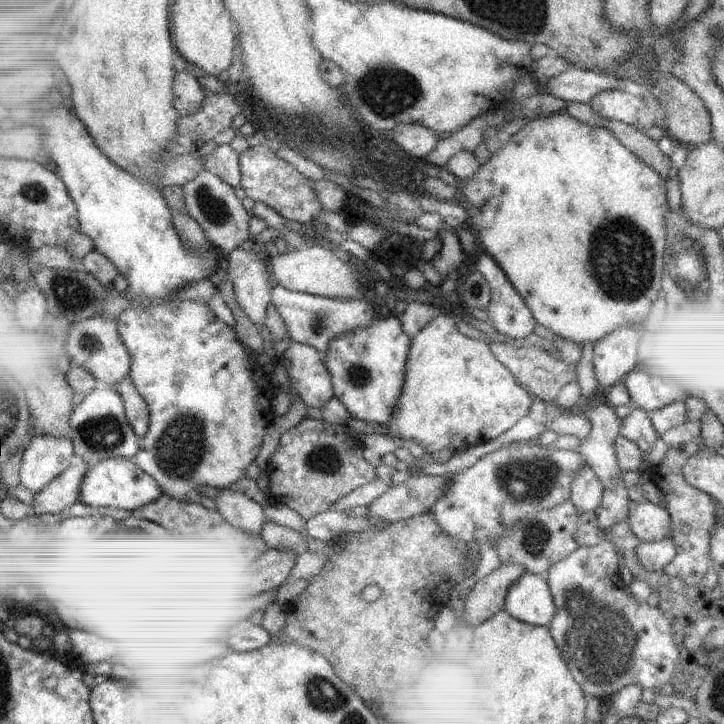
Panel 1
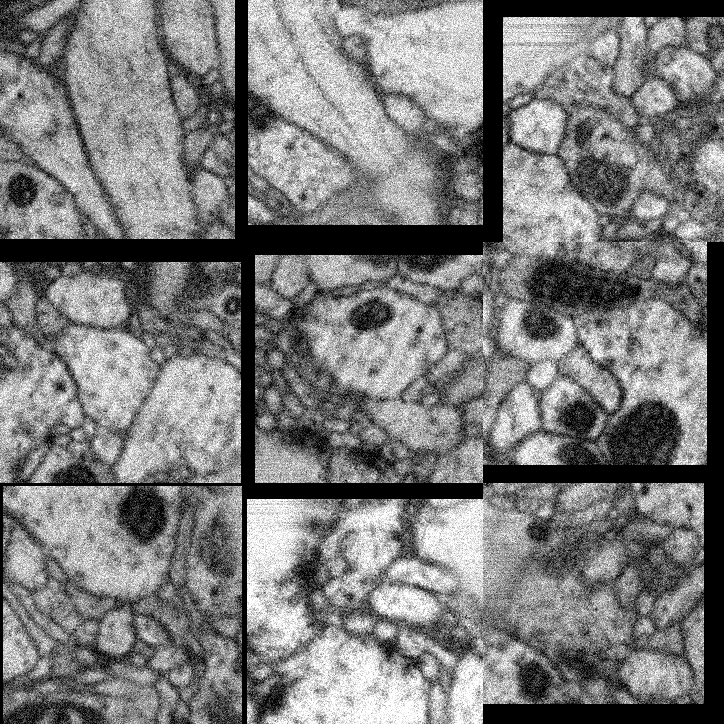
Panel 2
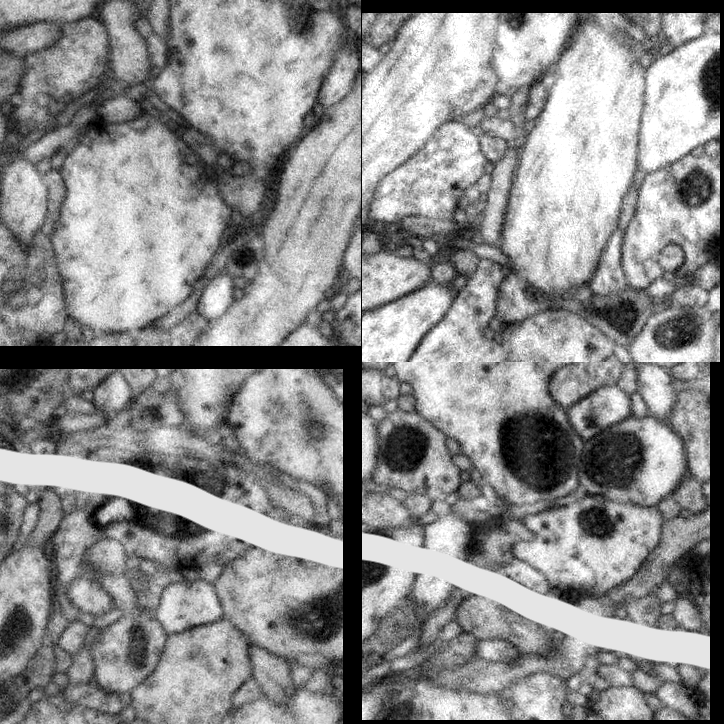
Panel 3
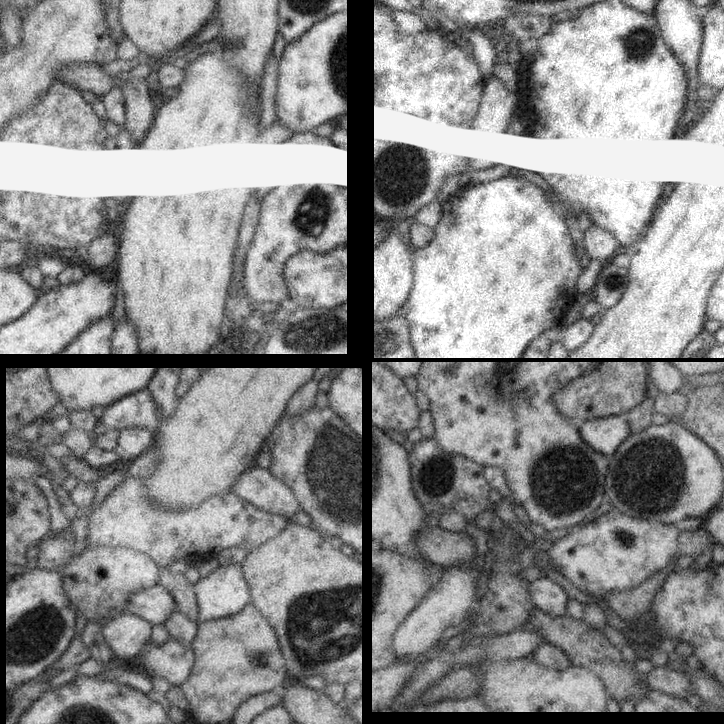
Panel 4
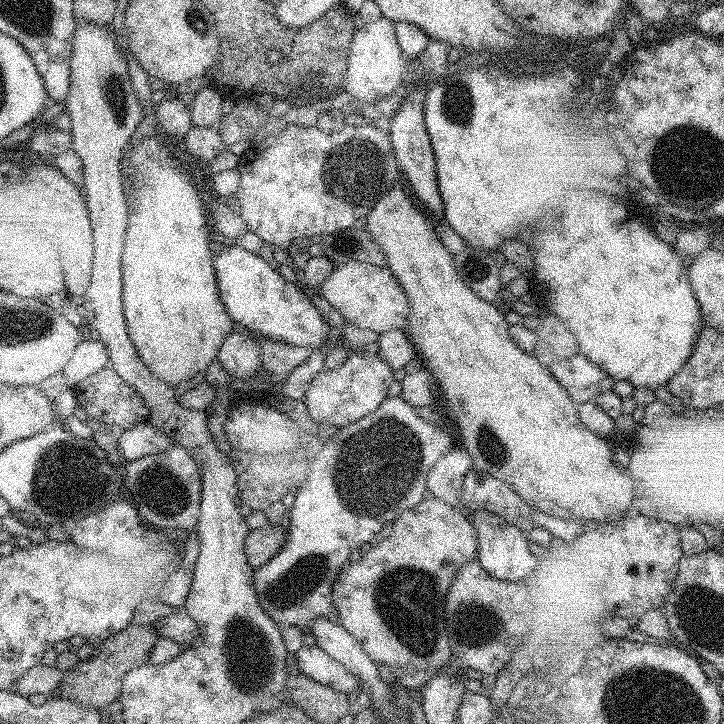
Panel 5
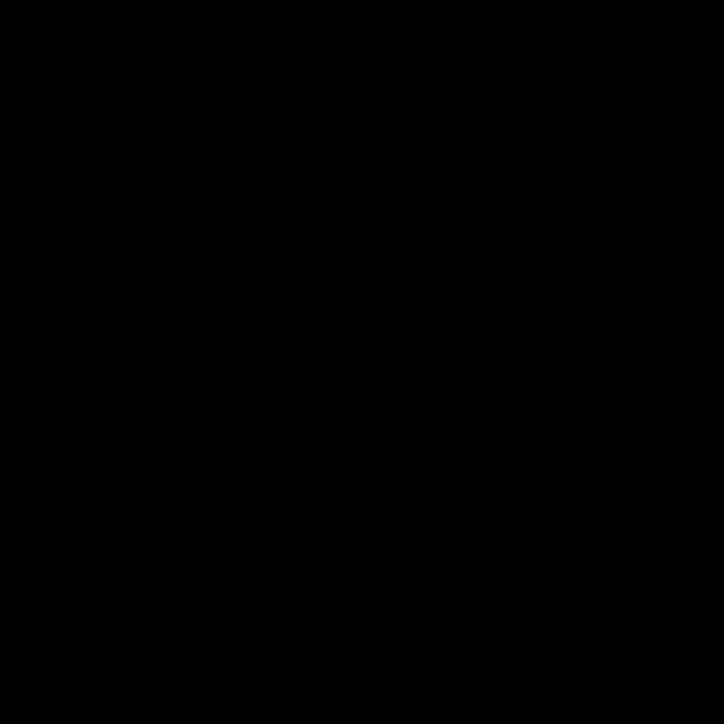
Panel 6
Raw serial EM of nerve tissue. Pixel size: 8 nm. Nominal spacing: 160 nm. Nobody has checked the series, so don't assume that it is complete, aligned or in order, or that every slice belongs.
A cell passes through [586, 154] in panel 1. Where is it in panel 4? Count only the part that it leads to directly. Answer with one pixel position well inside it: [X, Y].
[502, 270]

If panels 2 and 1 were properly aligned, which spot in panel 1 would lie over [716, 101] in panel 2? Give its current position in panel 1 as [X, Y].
[697, 567]

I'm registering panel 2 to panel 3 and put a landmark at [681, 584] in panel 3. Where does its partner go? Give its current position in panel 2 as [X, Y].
[285, 375]

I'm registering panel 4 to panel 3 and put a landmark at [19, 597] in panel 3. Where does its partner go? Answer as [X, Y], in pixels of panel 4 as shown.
[47, 597]

